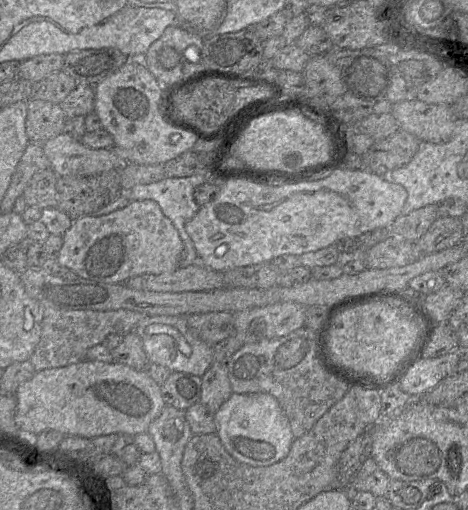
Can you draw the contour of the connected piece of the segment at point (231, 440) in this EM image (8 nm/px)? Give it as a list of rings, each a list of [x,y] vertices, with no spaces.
[[[232,393],[215,413],[215,433],[235,460],[254,467],[284,459],[294,440],[288,418],[277,399],[268,393]]]

